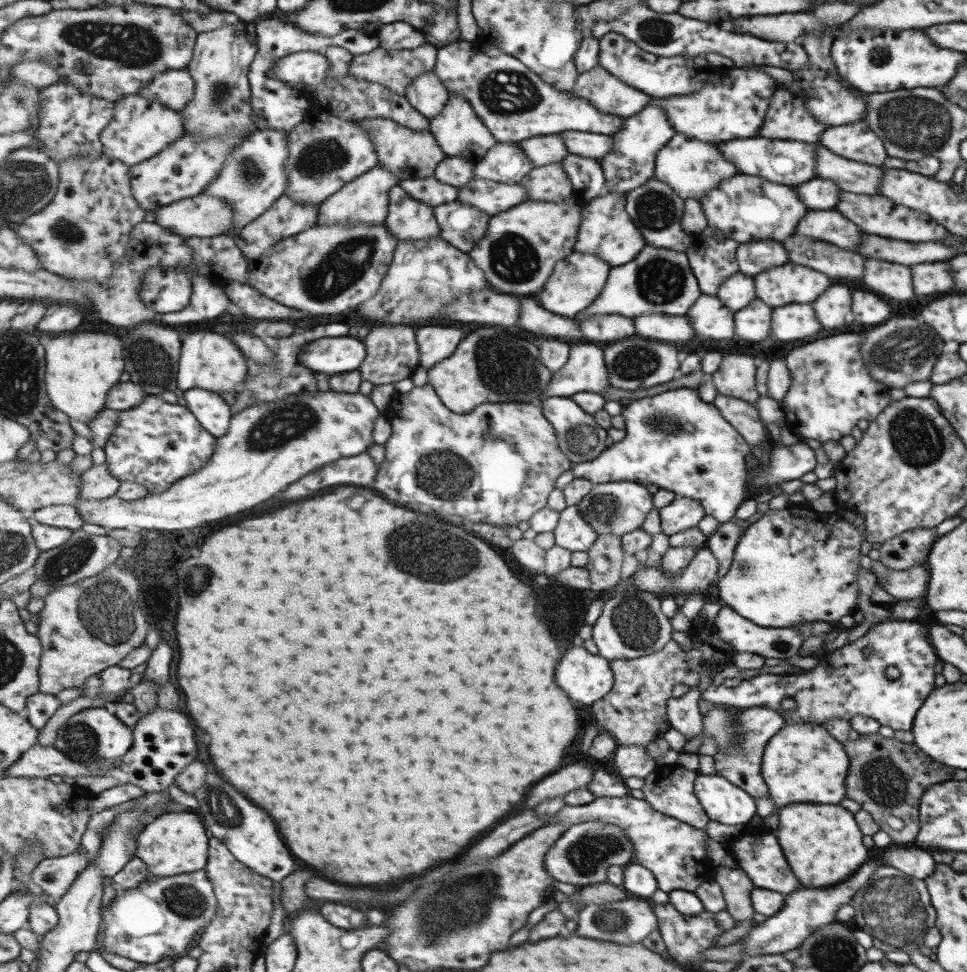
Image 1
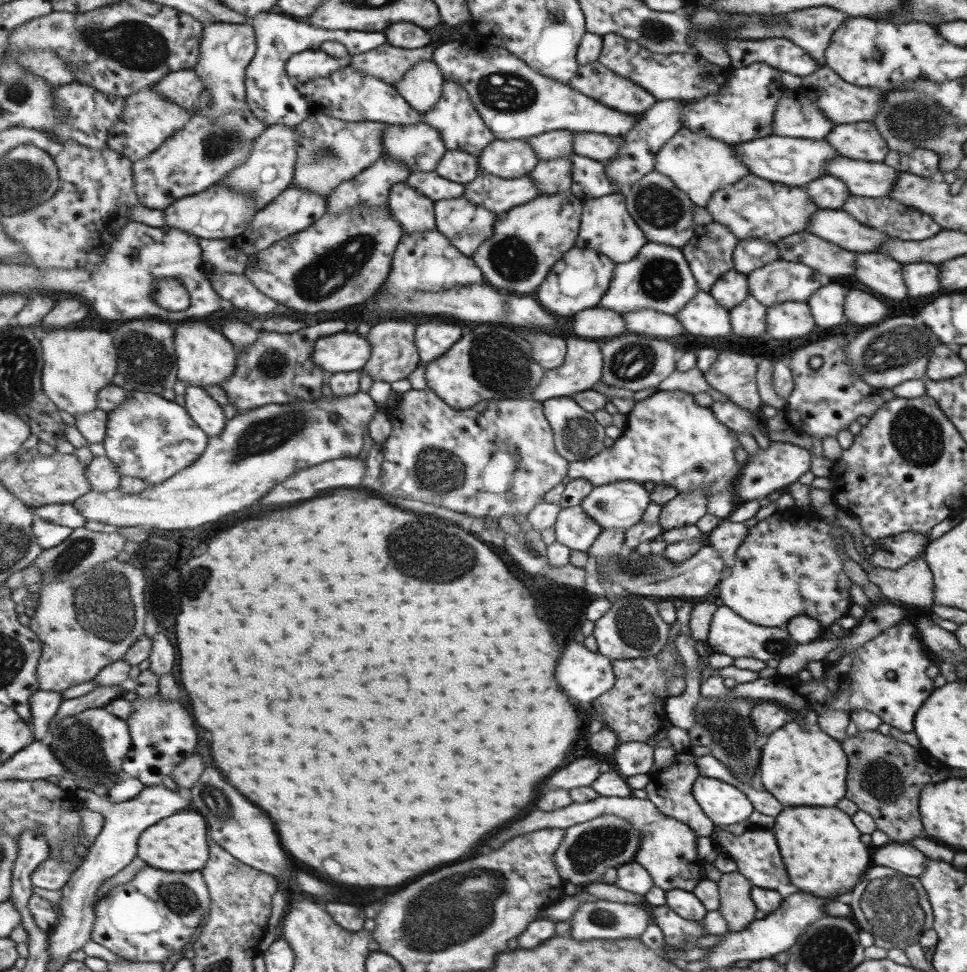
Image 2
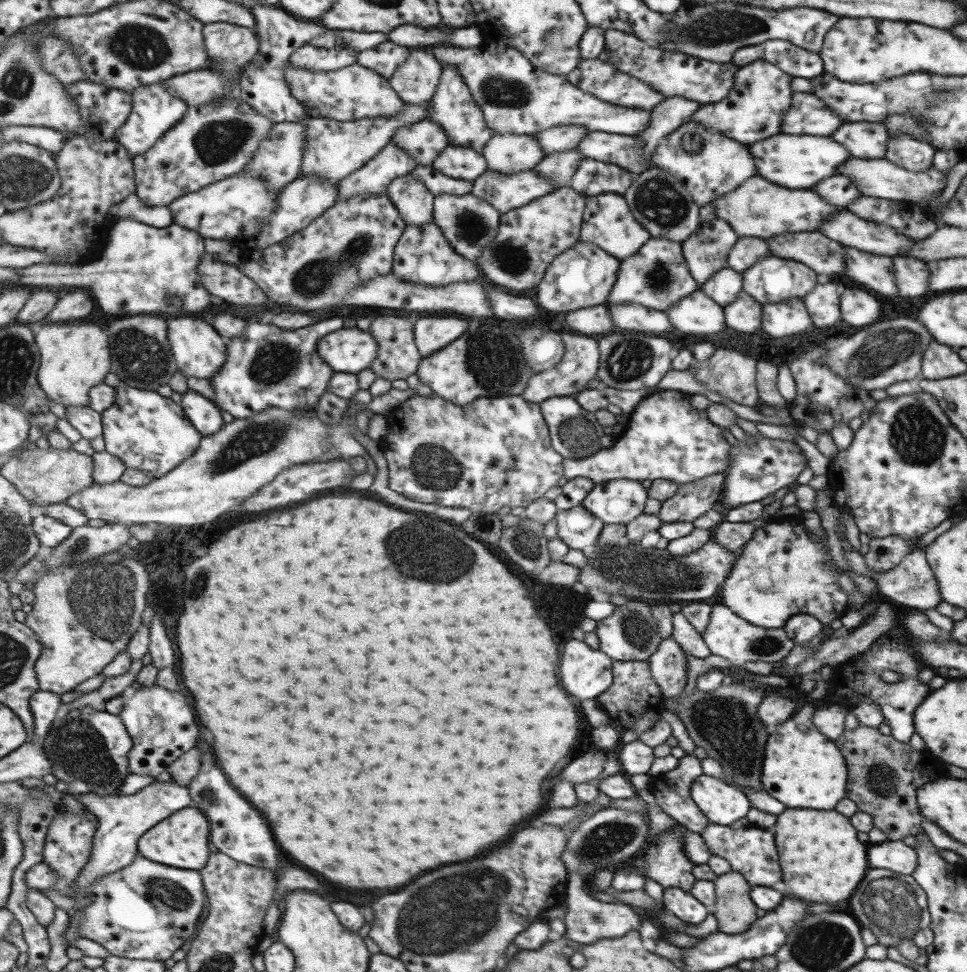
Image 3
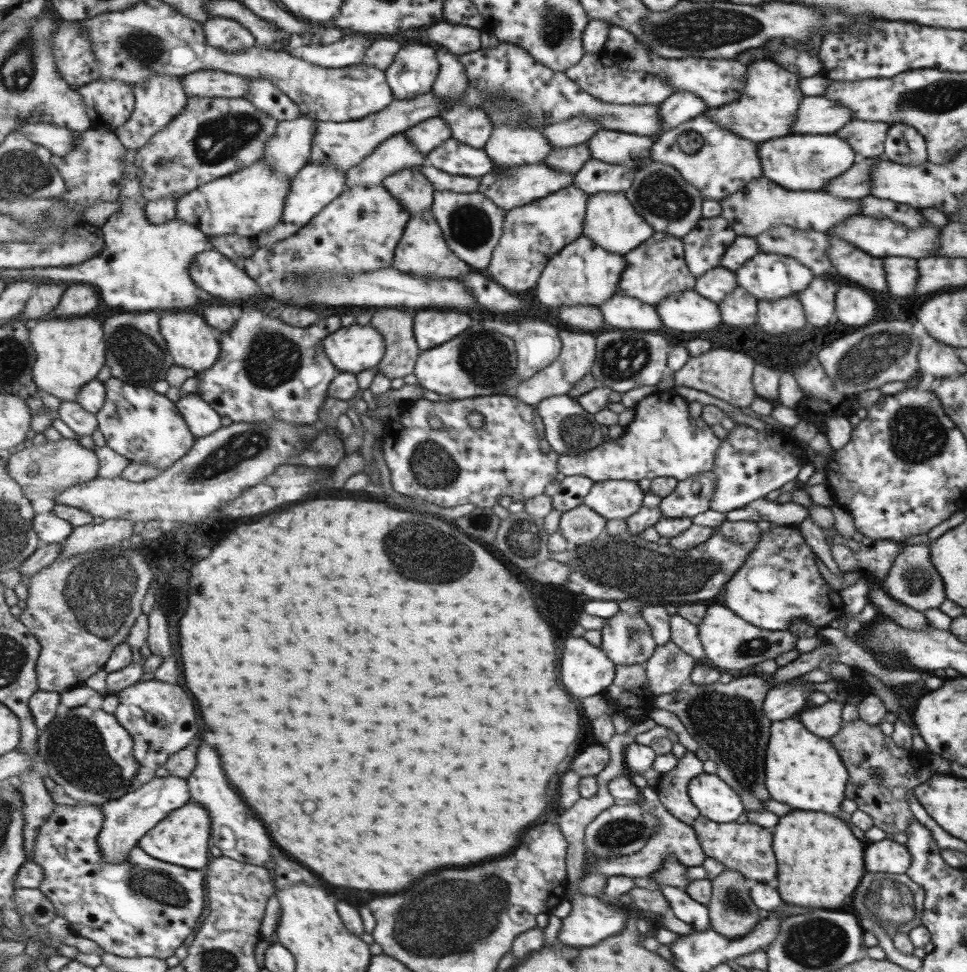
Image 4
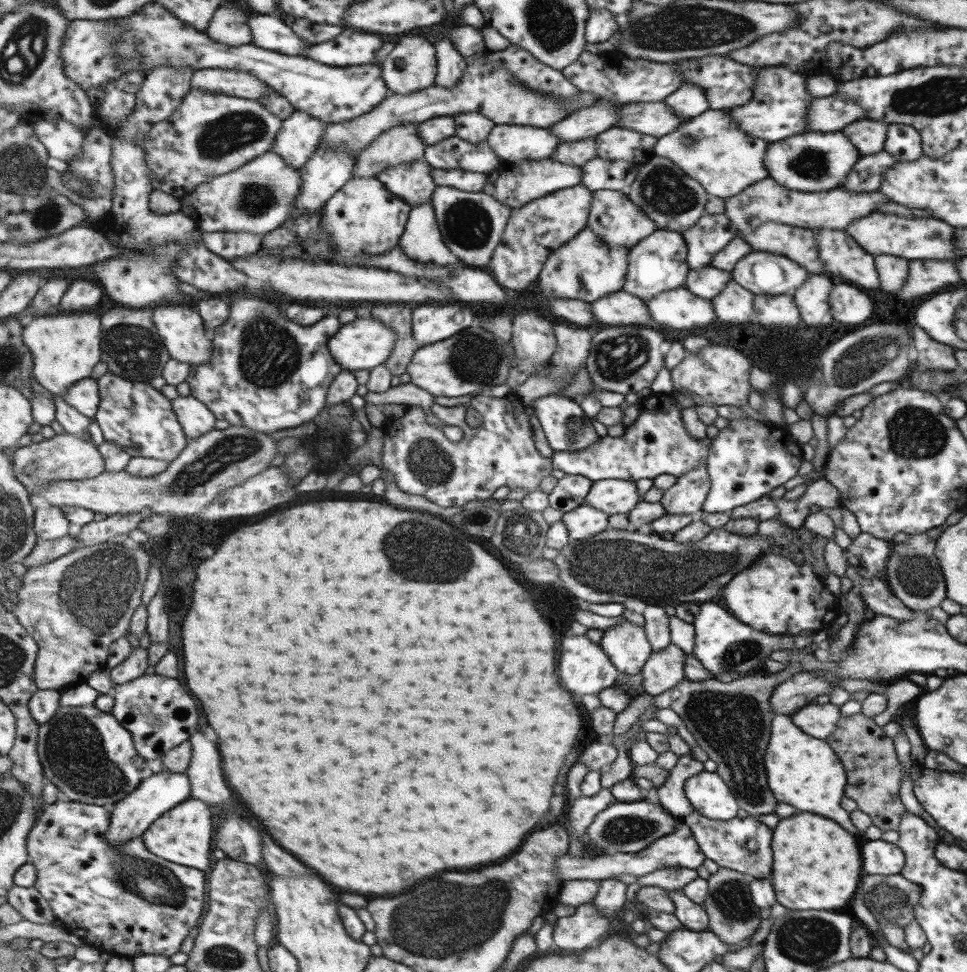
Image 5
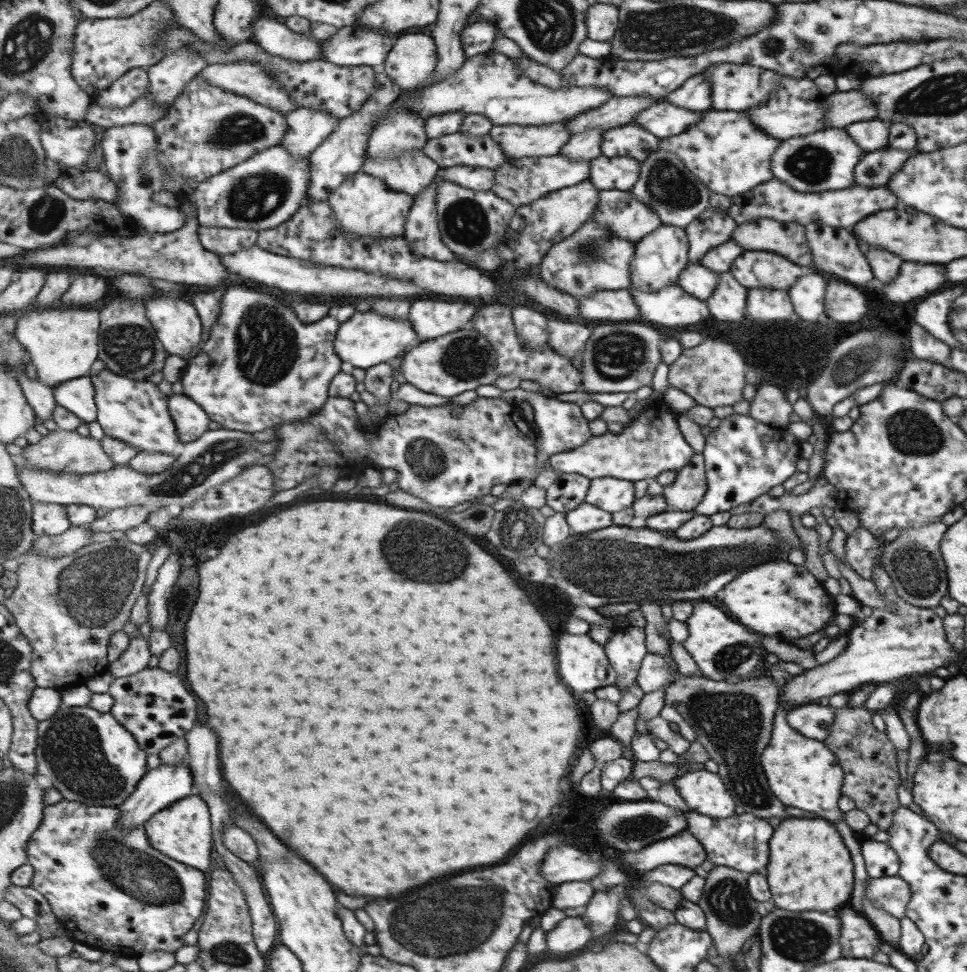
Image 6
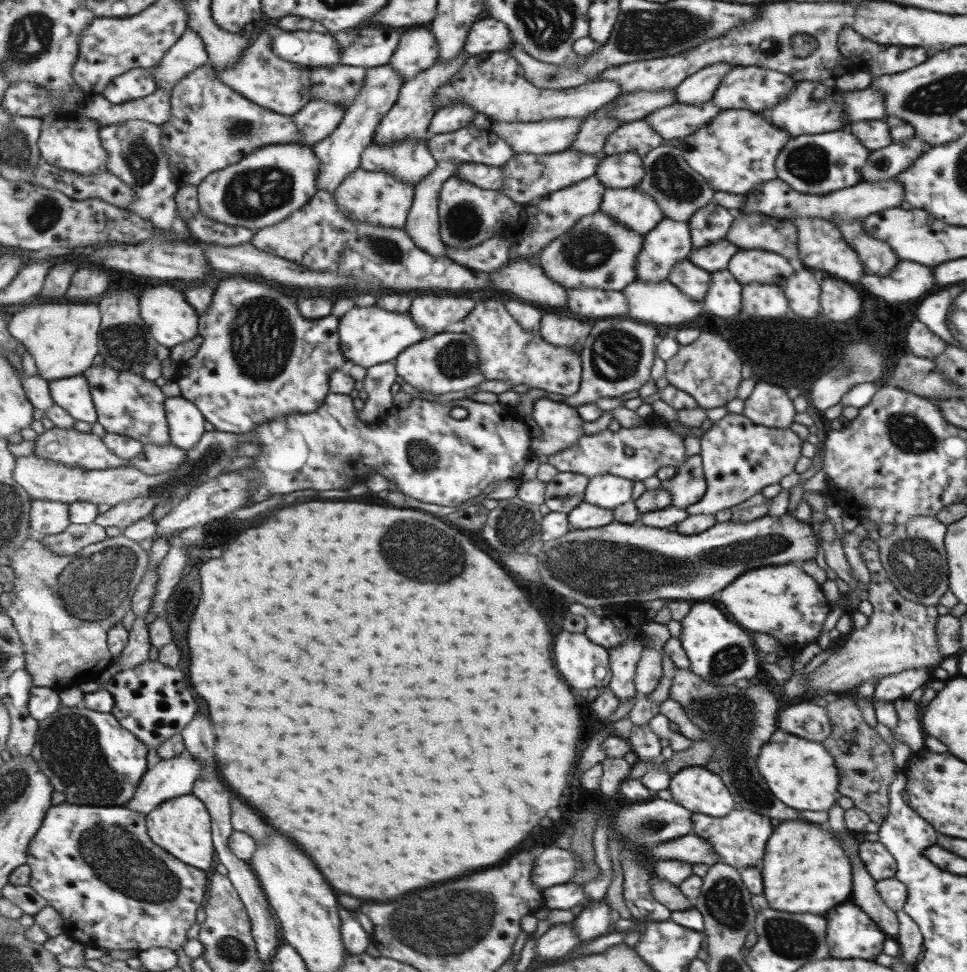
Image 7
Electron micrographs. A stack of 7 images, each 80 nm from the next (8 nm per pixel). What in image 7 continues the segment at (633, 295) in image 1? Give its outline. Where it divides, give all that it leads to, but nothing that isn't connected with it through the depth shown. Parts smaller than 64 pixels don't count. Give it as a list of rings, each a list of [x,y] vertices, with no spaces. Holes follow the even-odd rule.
[[[665,217],[655,230],[644,235],[644,247],[637,259],[637,280],[669,280],[674,266],[689,260],[693,250],[691,223]]]

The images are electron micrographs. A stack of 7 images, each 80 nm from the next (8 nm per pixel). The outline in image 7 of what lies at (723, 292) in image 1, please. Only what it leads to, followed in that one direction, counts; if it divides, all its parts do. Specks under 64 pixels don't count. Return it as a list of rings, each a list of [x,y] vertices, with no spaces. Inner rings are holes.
[[[682,260],[674,266],[669,281],[678,286],[687,296],[701,301],[705,298],[710,283],[710,272],[699,268],[690,260]]]

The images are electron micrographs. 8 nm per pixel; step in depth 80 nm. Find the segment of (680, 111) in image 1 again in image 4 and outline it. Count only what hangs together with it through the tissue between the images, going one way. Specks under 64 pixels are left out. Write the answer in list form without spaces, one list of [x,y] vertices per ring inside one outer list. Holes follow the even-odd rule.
[[[759,60],[753,61],[753,64],[746,64],[749,66],[747,70],[745,88],[741,90],[739,98],[733,100],[733,104],[724,104],[717,108],[705,109],[702,114],[711,116],[711,119],[717,121],[727,129],[731,129],[737,136],[744,137],[745,140],[751,140],[757,144],[760,142],[792,134],[790,128],[792,127],[795,116],[795,110],[799,106],[799,98],[803,96],[799,90],[800,77],[792,72],[787,72],[783,67],[779,66],[773,60]]]

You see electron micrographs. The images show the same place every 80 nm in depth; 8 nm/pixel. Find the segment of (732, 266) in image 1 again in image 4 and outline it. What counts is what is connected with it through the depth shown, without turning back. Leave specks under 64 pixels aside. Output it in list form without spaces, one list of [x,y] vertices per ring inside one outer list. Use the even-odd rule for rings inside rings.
[[[721,217],[699,220],[699,227],[684,236],[685,256],[690,271],[697,277],[706,270],[719,267],[726,248],[736,237],[729,223]]]

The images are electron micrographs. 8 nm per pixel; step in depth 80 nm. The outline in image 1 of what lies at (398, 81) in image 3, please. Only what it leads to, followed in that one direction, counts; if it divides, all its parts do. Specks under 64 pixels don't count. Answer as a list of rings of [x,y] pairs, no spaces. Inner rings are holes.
[[[430,70],[415,78],[405,97],[421,114],[431,119],[436,118],[448,106],[449,94],[441,78],[434,70]]]

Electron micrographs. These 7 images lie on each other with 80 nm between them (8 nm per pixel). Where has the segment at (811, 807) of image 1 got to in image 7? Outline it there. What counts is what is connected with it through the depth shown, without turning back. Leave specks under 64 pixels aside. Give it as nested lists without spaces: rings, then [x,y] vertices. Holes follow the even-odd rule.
[[[789,820],[779,824],[767,840],[760,870],[761,866],[762,894],[768,908],[795,914],[823,914],[847,900],[851,894],[851,866],[841,846],[829,832],[809,822]]]

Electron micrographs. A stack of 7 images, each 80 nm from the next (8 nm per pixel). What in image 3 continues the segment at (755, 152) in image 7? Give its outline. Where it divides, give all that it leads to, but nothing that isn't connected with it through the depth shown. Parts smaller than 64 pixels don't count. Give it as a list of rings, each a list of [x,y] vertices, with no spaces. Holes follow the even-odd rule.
[[[689,121],[665,138],[652,156],[653,165],[674,174],[689,187],[692,198],[699,206],[712,202],[716,196],[724,195],[739,187],[745,178],[755,174],[755,166],[743,144],[718,132],[711,132],[698,122]]]

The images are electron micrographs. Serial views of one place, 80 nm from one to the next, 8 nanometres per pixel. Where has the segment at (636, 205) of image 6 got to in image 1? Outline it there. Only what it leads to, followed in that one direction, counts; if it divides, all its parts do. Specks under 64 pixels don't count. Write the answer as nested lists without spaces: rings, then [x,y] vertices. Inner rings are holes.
[[[621,192],[598,196],[582,205],[582,224],[574,250],[600,256],[613,267],[631,263],[647,246],[644,234],[637,228],[626,208],[627,195]]]

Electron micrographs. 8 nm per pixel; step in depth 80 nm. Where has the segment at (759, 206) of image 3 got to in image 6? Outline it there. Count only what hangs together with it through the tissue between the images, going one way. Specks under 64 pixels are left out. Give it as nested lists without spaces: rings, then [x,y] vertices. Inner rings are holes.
[[[771,177],[757,187],[745,191],[741,195],[731,198],[731,204],[726,208],[727,214],[737,222],[749,222],[757,218],[773,218],[779,222],[797,222],[797,224],[809,224],[809,222],[825,222],[829,227],[850,229],[859,223],[865,216],[877,212],[877,210],[887,210],[887,208],[897,208],[897,197],[890,191],[881,188],[865,188],[865,186],[853,186],[853,188],[840,188],[839,190],[821,191],[820,193],[795,192],[785,183]]]

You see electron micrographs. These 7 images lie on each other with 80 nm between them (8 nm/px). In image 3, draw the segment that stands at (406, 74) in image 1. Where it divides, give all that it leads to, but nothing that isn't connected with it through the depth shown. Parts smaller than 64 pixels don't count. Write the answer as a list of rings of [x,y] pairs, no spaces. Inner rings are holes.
[[[389,40],[375,48],[360,52],[357,63],[382,74],[390,80],[398,68],[408,62],[413,51],[414,48],[412,47],[401,46]]]

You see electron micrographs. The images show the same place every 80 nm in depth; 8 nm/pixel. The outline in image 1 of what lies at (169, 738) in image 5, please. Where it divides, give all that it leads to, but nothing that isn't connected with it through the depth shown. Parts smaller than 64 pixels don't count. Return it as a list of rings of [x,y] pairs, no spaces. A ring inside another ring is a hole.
[[[158,707],[139,718],[139,723],[133,728],[134,743],[132,750],[119,763],[120,768],[127,773],[128,782],[140,786],[147,792],[167,792],[176,779],[189,765],[195,762],[197,754],[197,738],[189,716],[179,710],[167,710]]]

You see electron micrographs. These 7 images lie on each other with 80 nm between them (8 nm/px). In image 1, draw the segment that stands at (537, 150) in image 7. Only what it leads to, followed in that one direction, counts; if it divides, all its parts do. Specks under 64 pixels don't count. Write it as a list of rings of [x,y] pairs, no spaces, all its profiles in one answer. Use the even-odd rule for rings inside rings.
[[[498,142],[475,165],[475,179],[505,183],[521,182],[536,167],[524,149],[513,142]]]

